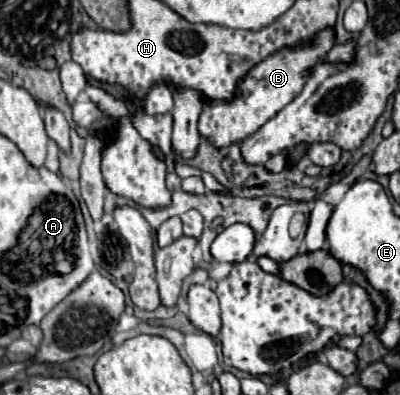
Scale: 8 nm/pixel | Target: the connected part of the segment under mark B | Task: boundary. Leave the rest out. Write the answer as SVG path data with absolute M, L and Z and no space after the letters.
M321 31L313 45L281 49L267 57L265 61L251 67L251 71L243 77L231 101L207 101L203 105L199 135L209 141L213 147L227 147L231 143L241 143L245 137L253 135L265 121L269 121L277 111L281 111L305 85L307 69L311 69L321 55L325 55L335 39L335 31Z

